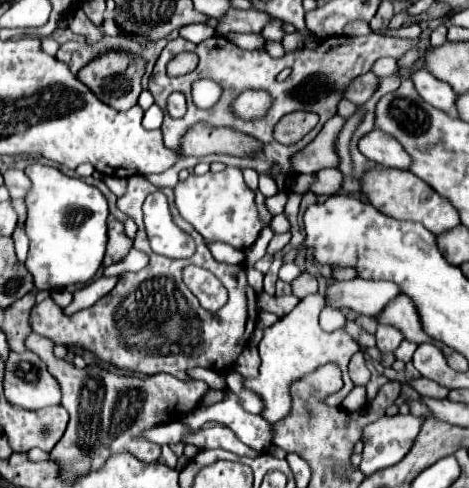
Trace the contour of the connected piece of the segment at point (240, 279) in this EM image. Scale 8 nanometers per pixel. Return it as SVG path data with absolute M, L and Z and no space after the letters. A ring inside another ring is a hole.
M132 176L128 178L128 192L122 198L118 198L118 208L124 214L132 216L134 222L138 224L134 246L144 250L150 256L150 264L140 272L124 274L110 294L100 298L94 306L74 312L70 316L62 314L62 310L52 298L38 302L30 314L32 330L40 336L50 338L54 344L84 346L92 350L98 358L108 360L118 368L128 368L142 374L170 372L178 378L186 378L186 370L192 366L204 366L216 372L230 370L248 338L248 288L250 286L246 282L244 266L218 262L210 254L204 238L180 216L174 204L172 188L162 188L160 192L168 196L174 222L194 238L196 252L194 256L184 260L156 254L150 248L150 242L144 232L144 222L142 222L142 202L154 190L160 190L160 188L156 188L148 180L142 180L142 176ZM190 264L210 270L230 292L226 306L220 308L218 314L204 310L198 304L198 298L182 282L182 268Z

